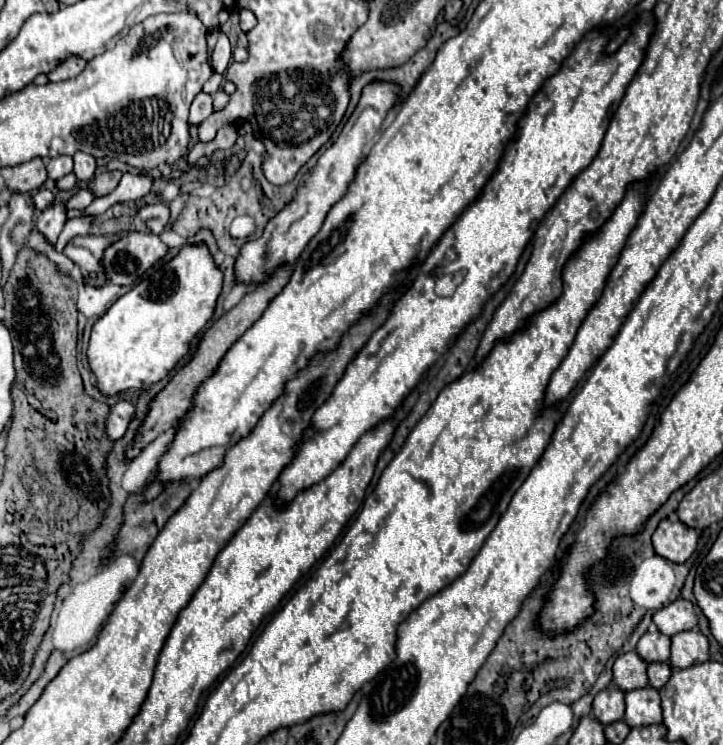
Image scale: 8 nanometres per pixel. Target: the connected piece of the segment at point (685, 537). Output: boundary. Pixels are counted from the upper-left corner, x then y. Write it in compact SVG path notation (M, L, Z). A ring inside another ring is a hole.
M665 519L653 533L653 547L659 557L671 563L685 563L697 547L697 535L681 521Z

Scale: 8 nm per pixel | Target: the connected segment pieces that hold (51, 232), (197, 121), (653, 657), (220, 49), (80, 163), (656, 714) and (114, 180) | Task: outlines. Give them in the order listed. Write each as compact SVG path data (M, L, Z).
M53 203L51 207L47 207L39 219L37 219L37 229L51 241L55 243L63 225L67 221L67 207L63 203Z
M199 93L189 110L188 122L191 125L201 125L213 113L213 99L207 93Z
M647 631L639 643L637 643L637 653L647 661L669 661L671 657L671 637L663 635L661 631Z
M221 33L219 41L217 41L215 49L213 49L213 63L211 63L213 71L225 73L231 59L233 59L233 51L231 51L231 45L229 45L229 37L225 33Z
M79 151L73 155L73 161L75 161L73 173L77 175L77 179L79 181L91 181L93 173L95 173L95 157Z
M643 687L633 689L625 693L625 721L631 727L643 727L663 721L663 709L661 709L661 693L655 687Z
M105 171L105 173L97 175L97 177L89 183L89 187L91 187L99 197L101 197L101 195L107 195L107 193L111 193L111 191L117 187L121 175L123 175L121 171Z

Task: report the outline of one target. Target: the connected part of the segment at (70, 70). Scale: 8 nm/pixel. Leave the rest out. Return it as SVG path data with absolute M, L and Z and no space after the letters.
M67 57L67 61L63 61L63 65L59 65L55 71L51 71L47 77L49 77L49 81L65 81L65 79L79 75L85 65L87 63L79 57Z

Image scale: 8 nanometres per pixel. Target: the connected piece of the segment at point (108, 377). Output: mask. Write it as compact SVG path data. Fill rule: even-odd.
M185 245L175 259L161 265L137 287L133 287L129 293L119 297L109 307L109 311L93 325L93 331L91 331L87 359L97 379L95 387L105 397L115 397L129 389L147 389L153 383L167 377L169 371L175 369L175 365L189 353L197 333L207 325L207 321L211 321L217 299L221 295L221 283L223 283L223 273L215 267L207 247Z

